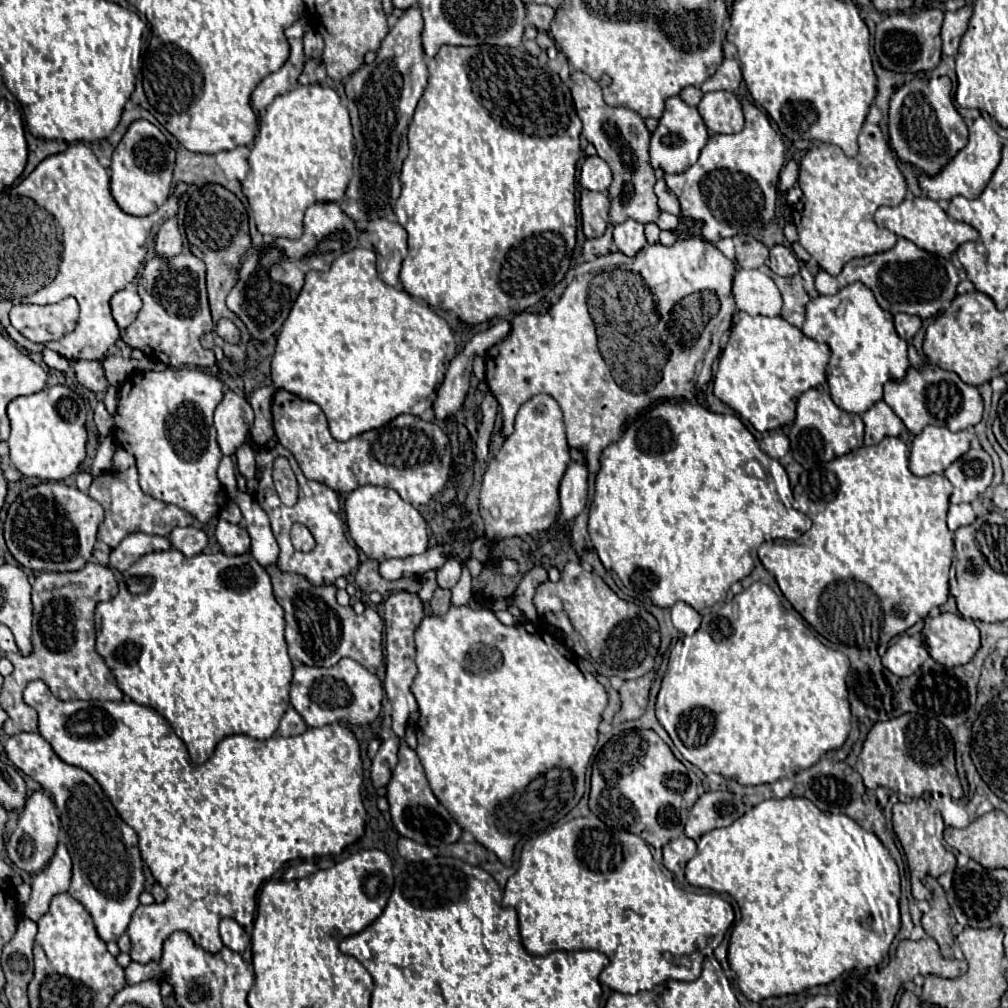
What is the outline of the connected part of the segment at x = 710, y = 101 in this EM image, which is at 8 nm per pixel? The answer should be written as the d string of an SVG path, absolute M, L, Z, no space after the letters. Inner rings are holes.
M732 91L706 93L698 111L710 133L738 133L744 127L742 107Z

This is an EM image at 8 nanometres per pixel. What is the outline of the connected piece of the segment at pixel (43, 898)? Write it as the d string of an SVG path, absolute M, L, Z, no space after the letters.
M64 843L58 845L52 861L34 877L32 897L24 905L24 915L38 921L49 910L50 901L58 893L66 893L72 877L72 860Z

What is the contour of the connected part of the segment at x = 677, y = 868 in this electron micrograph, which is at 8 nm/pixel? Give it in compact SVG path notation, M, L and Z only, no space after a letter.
M686 835L670 841L668 845L664 845L664 867L668 871L672 871L674 875L682 875L686 863L696 855L696 843L692 839L688 839Z

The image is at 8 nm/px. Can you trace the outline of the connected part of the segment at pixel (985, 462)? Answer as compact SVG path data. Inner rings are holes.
M982 447L968 449L948 469L946 477L954 485L950 503L972 503L992 483L992 459Z

